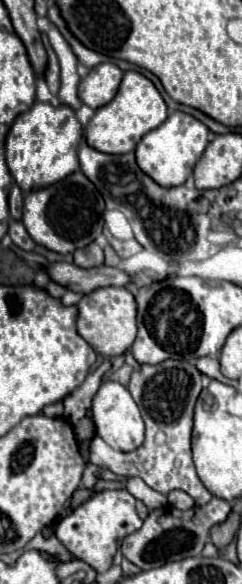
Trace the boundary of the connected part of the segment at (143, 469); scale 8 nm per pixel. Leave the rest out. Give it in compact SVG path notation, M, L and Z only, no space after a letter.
M165 360L155 366L141 366L131 374L129 392L137 402L145 420L145 442L133 452L119 452L105 444L99 436L91 440L91 464L109 468L121 476L139 476L147 486L161 494L185 490L197 504L205 504L211 492L201 484L192 458L193 410L201 394L201 372L187 360Z

